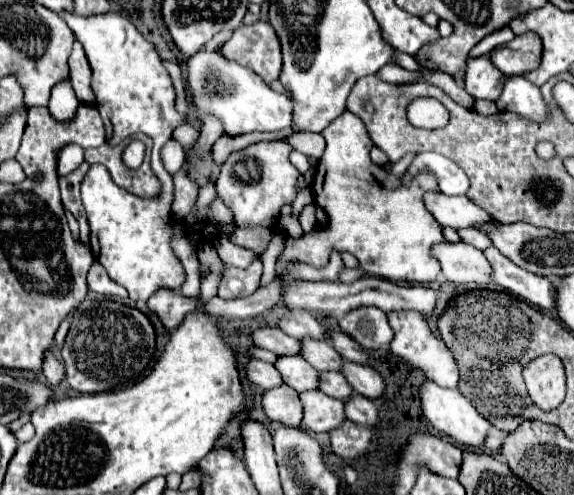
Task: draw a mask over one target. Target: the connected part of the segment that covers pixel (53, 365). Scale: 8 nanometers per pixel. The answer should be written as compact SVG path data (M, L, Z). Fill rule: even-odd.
M48 350L44 354L44 362L42 362L42 374L46 376L50 386L56 386L62 378L64 378L64 364L54 356L52 350Z

